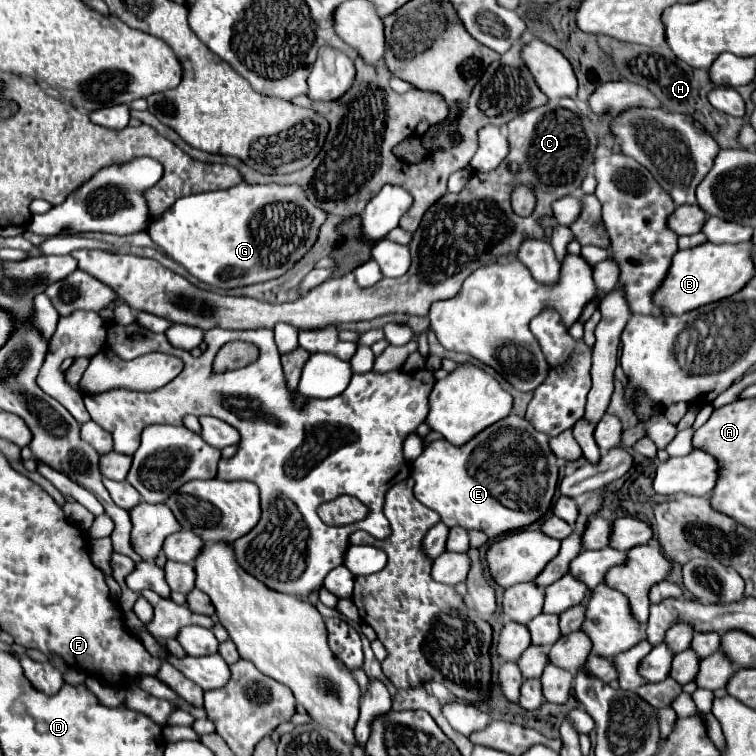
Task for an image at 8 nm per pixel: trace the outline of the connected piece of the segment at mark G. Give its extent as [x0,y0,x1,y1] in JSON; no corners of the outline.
[148,185,326,289]

